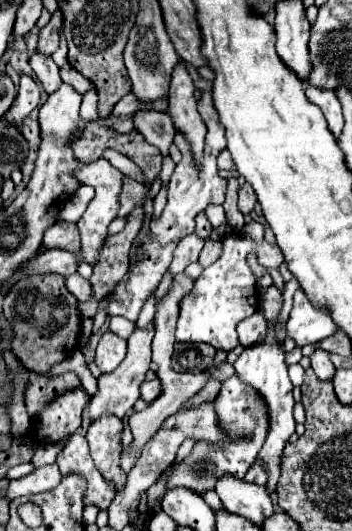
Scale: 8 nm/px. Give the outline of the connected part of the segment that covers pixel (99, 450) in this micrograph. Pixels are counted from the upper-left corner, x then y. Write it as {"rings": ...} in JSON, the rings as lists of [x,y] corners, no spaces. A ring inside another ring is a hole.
{"rings":[[[109,413],[93,421],[87,431],[87,441],[93,461],[101,471],[101,475],[107,481],[115,483],[117,493],[121,487],[125,487],[125,473],[121,473],[121,465],[119,465],[119,457],[123,449],[121,433],[123,433],[123,421]]]}

